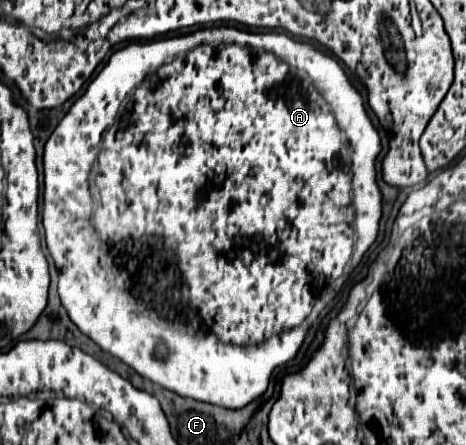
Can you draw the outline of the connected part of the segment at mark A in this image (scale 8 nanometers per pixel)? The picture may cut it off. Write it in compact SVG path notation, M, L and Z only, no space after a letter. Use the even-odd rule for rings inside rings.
M214 26L211 27L211 30L197 30L197 32L193 32L193 34L185 34L181 36L169 37L169 38L159 38L153 39L151 41L132 41L129 43L129 46L125 46L123 50L117 50L117 52L113 52L113 56L109 58L109 62L103 66L103 70L91 80L91 84L87 86L87 90L85 90L85 94L81 96L81 98L77 98L75 100L75 104L71 106L71 110L67 112L67 116L59 122L59 126L53 130L53 134L49 136L49 140L47 140L47 144L45 144L45 154L43 154L43 228L45 228L45 240L47 240L47 248L49 248L49 254L51 254L51 258L53 258L53 262L55 262L55 266L57 266L57 272L59 272L59 296L61 296L61 302L63 302L63 306L65 306L65 310L67 310L67 314L69 314L69 318L77 324L77 328L85 334L85 336L89 336L101 350L105 350L105 352L109 352L111 356L115 356L115 358L119 358L121 362L125 362L127 366L131 366L137 374L141 374L143 378L149 378L151 382L155 382L155 384L159 384L159 386L163 386L163 388L167 388L167 390L171 390L171 392L175 392L175 394L179 394L179 396L187 396L187 398L195 398L195 400L203 400L203 402L211 402L211 404L217 404L217 406L223 406L223 408L243 408L245 404L249 404L251 400L255 400L255 398L259 398L265 390L267 390L267 384L269 384L269 376L271 376L271 372L273 372L273 368L277 368L277 366L281 366L281 364L285 364L285 362L289 362L295 354L297 354L297 350L299 350L299 346L301 346L301 342L303 342L303 338L305 338L305 332L307 332L307 328L303 328L303 326L299 326L307 316L309 316L309 312L313 310L313 306L315 306L315 302L317 302L317 298L319 298L319 294L325 290L325 286L327 286L327 280L335 280L335 278L339 278L341 274L343 274L343 268L345 268L345 264L347 262L351 262L351 264L357 264L359 260L361 261L363 255L365 254L365 250L373 244L373 240L375 240L375 236L377 236L377 226L379 226L379 214L381 214L381 192L379 192L379 188L377 188L377 180L375 180L375 158L377 158L377 154L381 152L381 138L379 138L379 132L375 130L375 126L371 124L371 120L369 120L369 116L367 116L367 112L365 112L365 108L363 108L363 100L361 100L361 94L357 92L357 88L351 84L351 80L349 80L349 76L345 74L345 70L341 68L341 64L333 58L333 56L329 56L329 54L325 54L325 52L321 52L321 50L317 50L313 44L301 44L301 42L293 42L289 35L287 34L279 34L275 31L272 32L247 32L245 30L238 30L234 27L226 27L226 26ZM335 118L339 118L339 126L343 126L343 134L347 134L347 142L351 142L351 154L349 154L349 150L347 150L347 144L343 142L343 138L341 138L341 130L339 130L339 126L337 126L337 120Z

